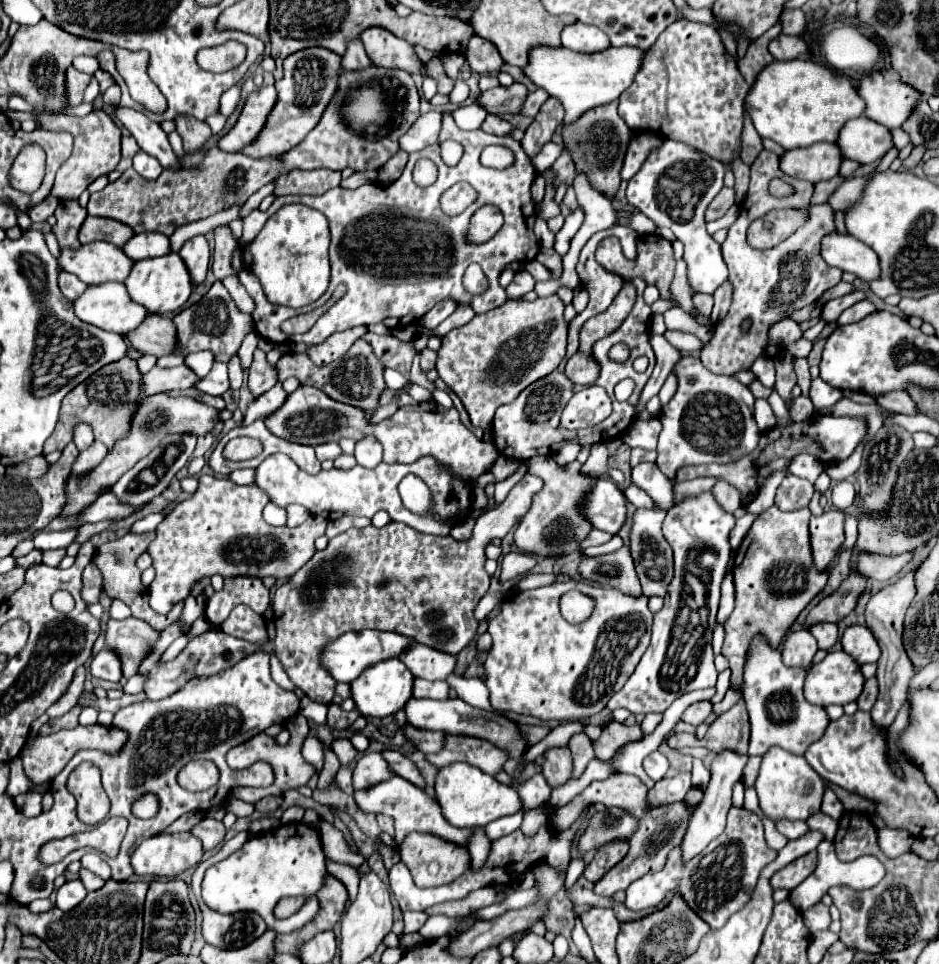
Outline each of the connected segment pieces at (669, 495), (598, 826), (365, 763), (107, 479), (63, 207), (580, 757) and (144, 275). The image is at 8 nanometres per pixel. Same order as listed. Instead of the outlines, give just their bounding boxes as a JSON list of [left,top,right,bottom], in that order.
[[631,463,675,511],[579,809,637,853],[353,753,393,789],[63,393,219,517],[53,199,87,247],[567,733,595,779],[123,253,193,315]]

